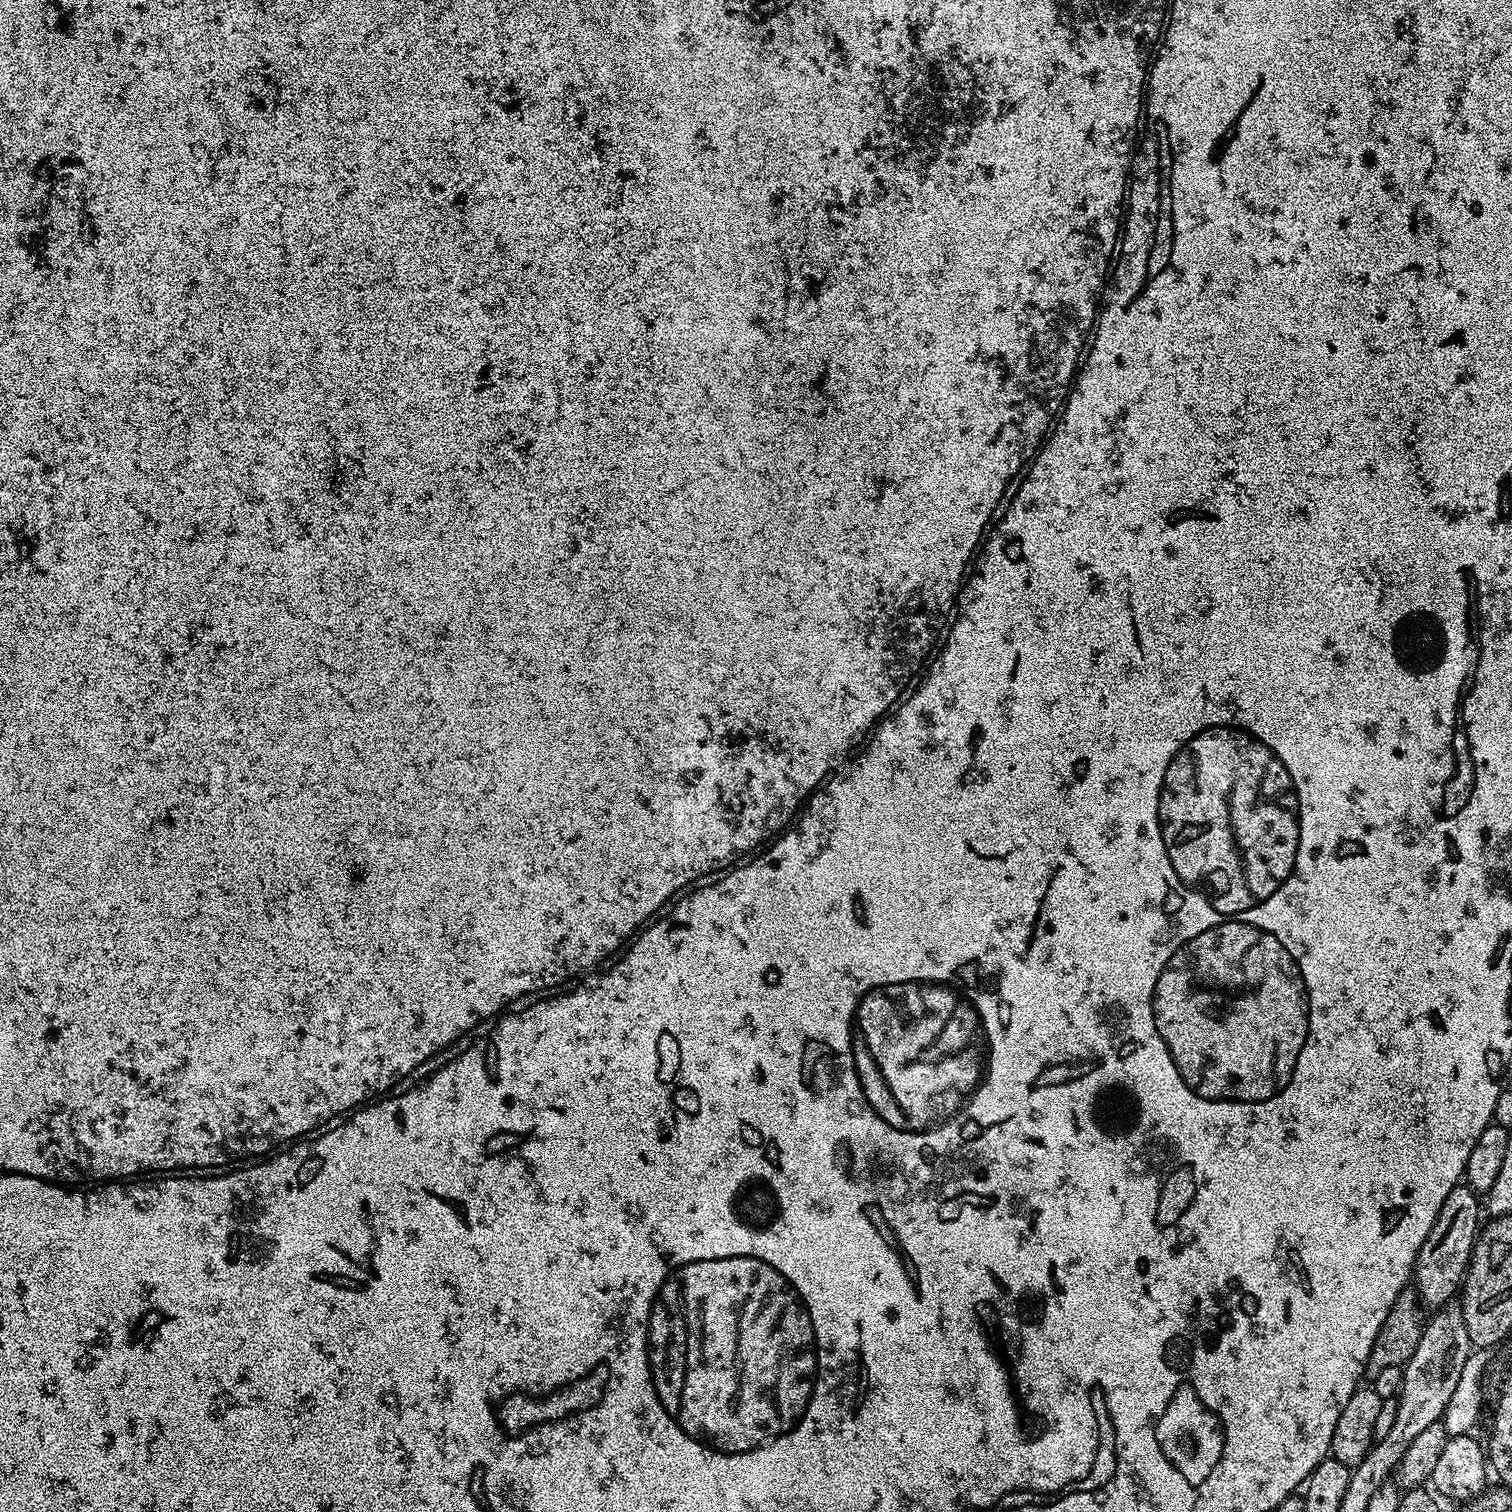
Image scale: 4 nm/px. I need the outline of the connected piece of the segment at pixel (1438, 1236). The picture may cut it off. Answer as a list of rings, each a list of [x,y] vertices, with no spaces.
[[[1461,1182],[1454,1190],[1446,1192],[1446,1202],[1430,1234],[1426,1234],[1426,1242],[1422,1242],[1414,1269],[1414,1291],[1425,1309],[1441,1308],[1461,1291],[1464,1273],[1468,1271],[1468,1262],[1472,1258],[1472,1248],[1482,1227],[1480,1212],[1482,1216],[1481,1197],[1467,1183]]]

